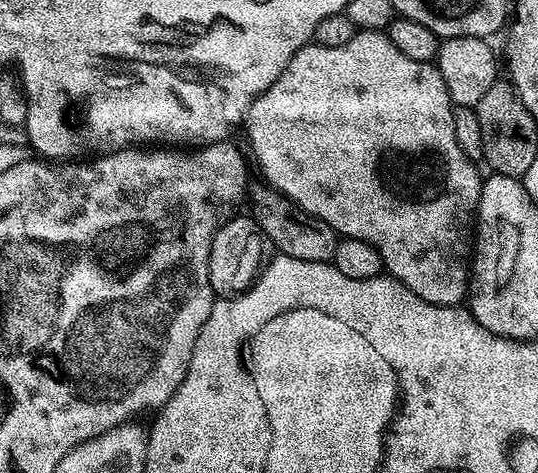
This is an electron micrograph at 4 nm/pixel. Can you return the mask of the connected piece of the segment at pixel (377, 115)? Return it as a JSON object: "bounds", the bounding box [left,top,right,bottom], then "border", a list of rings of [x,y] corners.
{"bounds":[242,31,482,306],"border":[[[357,31],[354,39],[350,39],[350,43],[342,43],[342,47],[322,47],[315,43],[304,45],[296,52],[294,59],[286,63],[282,75],[278,75],[278,79],[274,79],[274,83],[270,83],[270,87],[266,87],[254,103],[250,103],[242,125],[248,128],[248,141],[271,186],[310,215],[322,219],[341,238],[362,239],[362,243],[370,243],[370,247],[378,251],[384,269],[397,281],[410,287],[418,299],[426,299],[426,303],[435,305],[459,306],[467,298],[470,284],[470,258],[474,253],[474,222],[476,210],[480,207],[482,173],[476,170],[477,162],[471,161],[462,147],[458,147],[458,138],[454,135],[453,108],[446,83],[442,83],[442,75],[433,62],[402,55],[402,51],[390,43],[387,32]]]}

